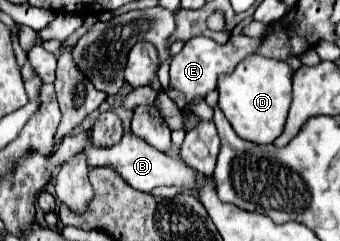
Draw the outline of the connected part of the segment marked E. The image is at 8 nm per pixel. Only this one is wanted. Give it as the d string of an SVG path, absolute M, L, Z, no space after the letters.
M244 34L238 36L230 36L230 40L220 46L210 38L190 38L186 42L186 46L182 48L180 54L174 56L172 66L170 66L170 82L176 90L184 92L186 100L192 100L196 96L206 96L210 90L216 88L218 82L218 74L230 74L240 60L244 60L246 56L250 56L252 52L256 52L256 48L260 46L262 38L250 38Z

